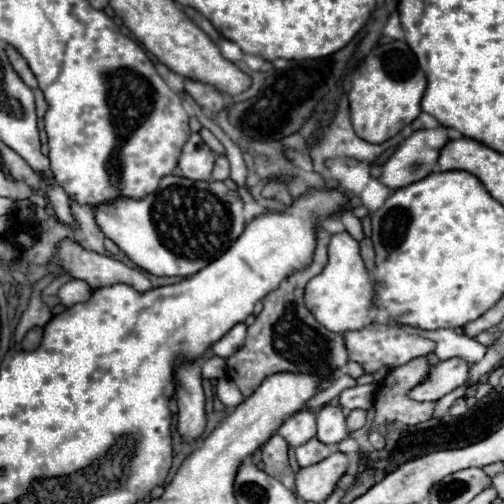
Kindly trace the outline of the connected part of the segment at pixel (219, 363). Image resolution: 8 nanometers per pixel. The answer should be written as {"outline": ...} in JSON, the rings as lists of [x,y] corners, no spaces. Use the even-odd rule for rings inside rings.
{"outline":[[[212,357],[202,363],[202,375],[204,377],[224,377],[226,375],[226,359]]]}

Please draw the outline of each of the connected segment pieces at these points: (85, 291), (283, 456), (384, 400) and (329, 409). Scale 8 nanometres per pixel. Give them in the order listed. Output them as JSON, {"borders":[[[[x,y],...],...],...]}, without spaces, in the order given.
{"borders":[[[[78,279],[68,281],[58,291],[58,297],[60,297],[60,301],[62,301],[64,307],[72,307],[76,303],[86,303],[90,299],[90,295],[92,295],[90,285],[86,281],[78,281]]],[[[274,433],[264,445],[262,445],[262,461],[264,461],[264,471],[272,475],[274,479],[282,481],[286,489],[296,493],[294,489],[294,471],[288,465],[288,443]]],[[[416,357],[412,361],[408,361],[406,365],[400,365],[400,367],[394,367],[386,377],[384,381],[380,383],[378,391],[376,391],[376,397],[374,397],[374,409],[376,409],[376,417],[374,417],[374,425],[392,425],[392,423],[404,423],[404,425],[418,425],[418,423],[424,423],[428,419],[432,419],[434,415],[434,407],[436,407],[436,401],[414,401],[408,393],[410,389],[414,389],[416,385],[420,385],[428,373],[432,369],[432,363],[428,361],[428,357]]],[[[324,405],[318,413],[318,433],[316,439],[324,441],[326,445],[338,445],[342,439],[348,437],[346,431],[346,417],[342,415],[340,407]]]]}

